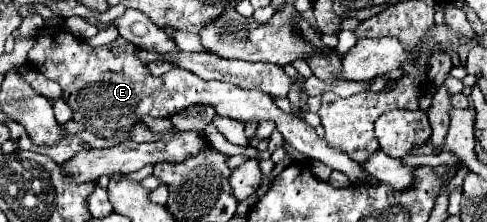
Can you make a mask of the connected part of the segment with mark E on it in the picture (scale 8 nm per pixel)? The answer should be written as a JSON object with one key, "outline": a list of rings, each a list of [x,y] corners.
{"outline":[[[44,27],[40,29],[34,47],[28,53],[30,65],[40,71],[46,79],[56,81],[62,87],[62,99],[72,109],[72,121],[92,127],[94,133],[102,133],[106,129],[122,129],[130,127],[140,117],[150,115],[156,119],[170,117],[188,109],[190,105],[210,105],[216,109],[218,115],[226,115],[240,123],[250,121],[274,121],[276,129],[284,135],[286,143],[300,151],[304,157],[318,159],[332,169],[338,169],[350,177],[352,183],[364,185],[378,185],[374,177],[362,171],[362,167],[352,161],[344,151],[328,147],[324,139],[320,139],[312,127],[308,127],[300,115],[286,115],[274,105],[274,99],[268,93],[260,93],[256,89],[240,89],[236,85],[220,83],[220,81],[206,81],[188,73],[186,69],[172,69],[160,77],[152,75],[146,61],[138,59],[138,49],[124,37],[118,37],[114,43],[106,47],[92,47],[86,41],[76,39],[72,33],[64,31],[62,27]]]}

